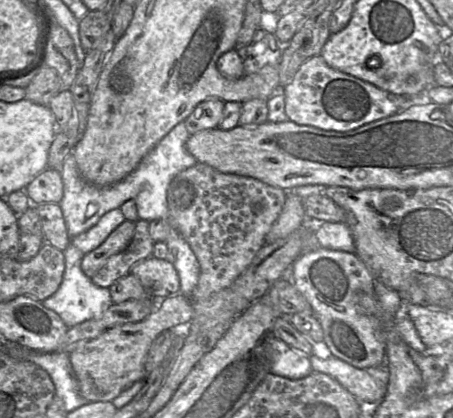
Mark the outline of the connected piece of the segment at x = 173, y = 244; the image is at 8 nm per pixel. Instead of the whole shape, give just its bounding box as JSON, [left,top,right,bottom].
[165,230,200,298]

